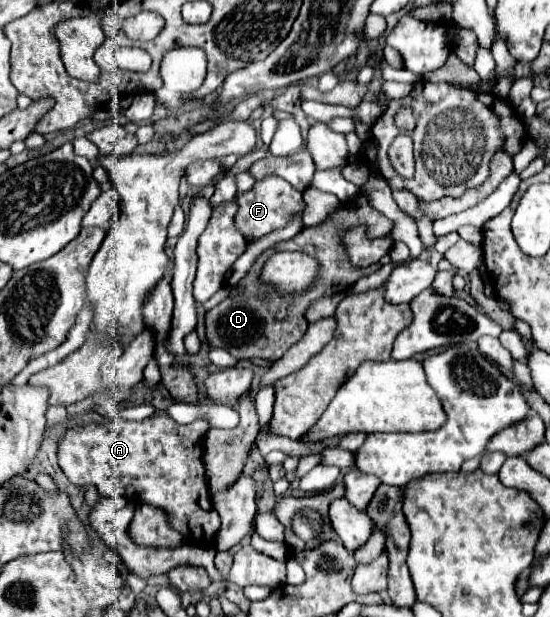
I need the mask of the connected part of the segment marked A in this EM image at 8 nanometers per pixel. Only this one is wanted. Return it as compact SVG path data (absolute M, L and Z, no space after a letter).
M162 414L142 422L116 420L94 428L90 424L64 434L58 464L72 484L92 484L100 496L124 496L150 504L166 512L170 526L184 536L186 544L210 548L220 532L220 516L212 506L204 474L202 442L206 432L208 426L204 422L180 426Z

